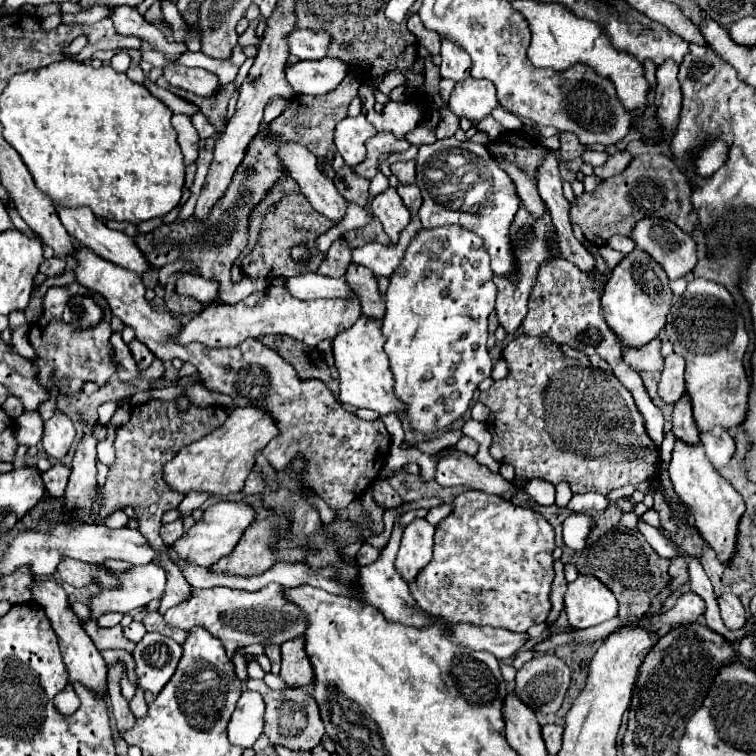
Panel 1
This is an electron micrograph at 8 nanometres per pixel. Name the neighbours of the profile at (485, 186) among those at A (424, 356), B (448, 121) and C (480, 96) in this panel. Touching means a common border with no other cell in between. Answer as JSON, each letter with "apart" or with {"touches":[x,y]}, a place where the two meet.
{"A":{"touches":[470,231]},"B":{"touches":[446,138]},"C":"apart"}

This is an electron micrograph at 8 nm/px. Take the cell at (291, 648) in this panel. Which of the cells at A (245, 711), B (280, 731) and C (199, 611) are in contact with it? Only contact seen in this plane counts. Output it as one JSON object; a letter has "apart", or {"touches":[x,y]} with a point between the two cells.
{"A":"apart","B":{"touches":[298,686]},"C":{"touches":[292,639]}}

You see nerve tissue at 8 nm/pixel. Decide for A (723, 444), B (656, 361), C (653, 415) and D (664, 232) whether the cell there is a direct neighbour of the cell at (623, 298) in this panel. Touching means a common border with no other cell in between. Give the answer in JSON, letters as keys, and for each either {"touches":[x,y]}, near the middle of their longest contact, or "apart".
{"A":{"touches":[667,313]},"B":{"touches":[640,346]},"C":{"touches":[606,322]},"D":{"touches":[655,260]}}

